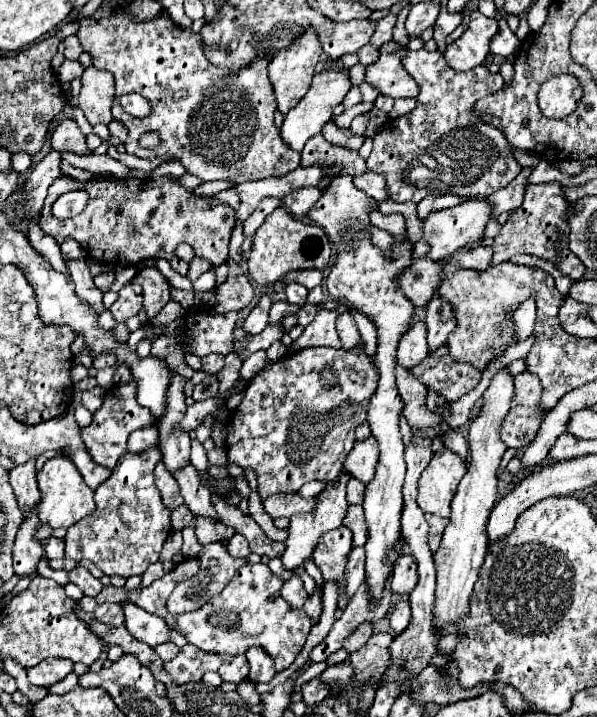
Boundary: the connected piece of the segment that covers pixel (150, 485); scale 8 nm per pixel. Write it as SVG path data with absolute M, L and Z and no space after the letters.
M152 447L140 455L124 453L116 463L108 481L96 489L96 509L92 515L74 523L66 537L66 557L92 561L106 575L132 577L146 571L150 563L158 561L166 537L172 533L170 511L164 507L154 485L154 467L162 459L160 447Z

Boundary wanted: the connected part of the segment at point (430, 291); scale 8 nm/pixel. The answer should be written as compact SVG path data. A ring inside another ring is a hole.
M428 257L414 259L412 265L398 275L398 287L416 307L426 307L426 303L438 291L440 273L442 263L436 263Z

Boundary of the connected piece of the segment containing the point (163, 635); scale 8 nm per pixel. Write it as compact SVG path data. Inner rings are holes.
M120 603L120 605L126 615L126 629L138 641L148 643L150 647L168 641L168 625L164 623L164 619L144 611L142 607L136 607L136 603Z

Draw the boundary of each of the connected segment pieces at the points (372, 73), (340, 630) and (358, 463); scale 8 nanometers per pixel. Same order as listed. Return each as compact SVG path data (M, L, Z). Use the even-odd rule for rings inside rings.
M388 41L386 45L380 47L380 55L372 65L366 67L364 79L382 95L388 95L394 99L416 97L420 89L416 81L408 75L408 71L402 67L398 47L394 41Z
M362 583L362 587L358 589L358 593L350 599L348 607L342 611L342 617L336 619L336 623L332 625L328 637L316 645L310 653L310 661L326 661L326 657L332 653L332 651L338 651L342 647L342 641L364 621L378 621L386 615L388 607L390 607L390 599L392 599L392 593L390 593L390 585L386 583L386 589L384 589L384 595L382 595L382 601L378 603L378 607L370 607L370 595L366 593L366 585Z
M372 435L364 441L356 441L354 449L350 451L350 455L344 461L344 471L350 473L352 477L360 479L362 483L370 483L374 479L378 453L380 453L378 443Z

